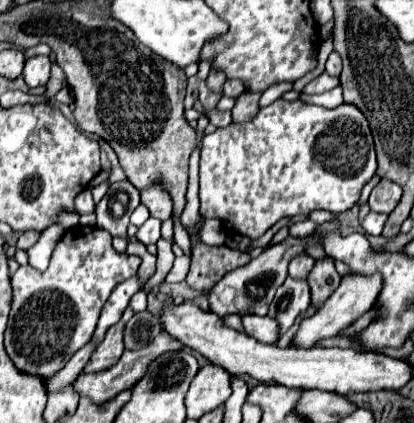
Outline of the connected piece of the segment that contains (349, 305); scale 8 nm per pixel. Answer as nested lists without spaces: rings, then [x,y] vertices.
[[[379,272],[375,274],[369,274],[369,276],[361,276],[361,274],[355,274],[355,276],[347,276],[341,280],[339,288],[333,292],[333,296],[329,296],[323,304],[323,308],[311,316],[311,318],[305,318],[299,326],[299,332],[295,336],[295,346],[297,348],[313,348],[315,342],[323,340],[323,338],[331,338],[331,336],[337,336],[347,324],[351,324],[351,320],[355,320],[355,316],[361,316],[363,312],[367,312],[367,308],[373,308],[373,304],[377,302],[377,296],[383,288],[383,276]]]

